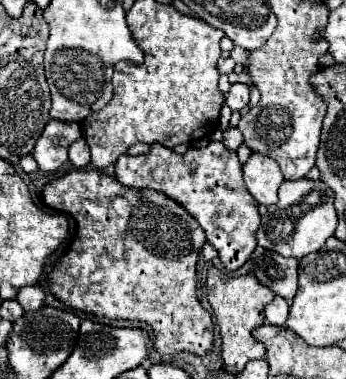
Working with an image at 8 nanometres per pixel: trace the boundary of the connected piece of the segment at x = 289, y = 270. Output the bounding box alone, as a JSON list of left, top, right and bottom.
[252,247,298,301]

